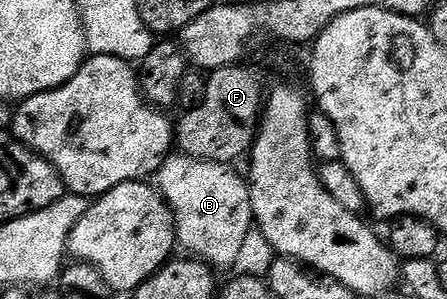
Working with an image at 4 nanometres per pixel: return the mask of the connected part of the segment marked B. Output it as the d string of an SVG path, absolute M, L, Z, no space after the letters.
M171 153L155 176L157 191L173 214L178 244L213 269L235 266L245 251L249 230L252 232L255 227L249 184L233 169L224 163Z

